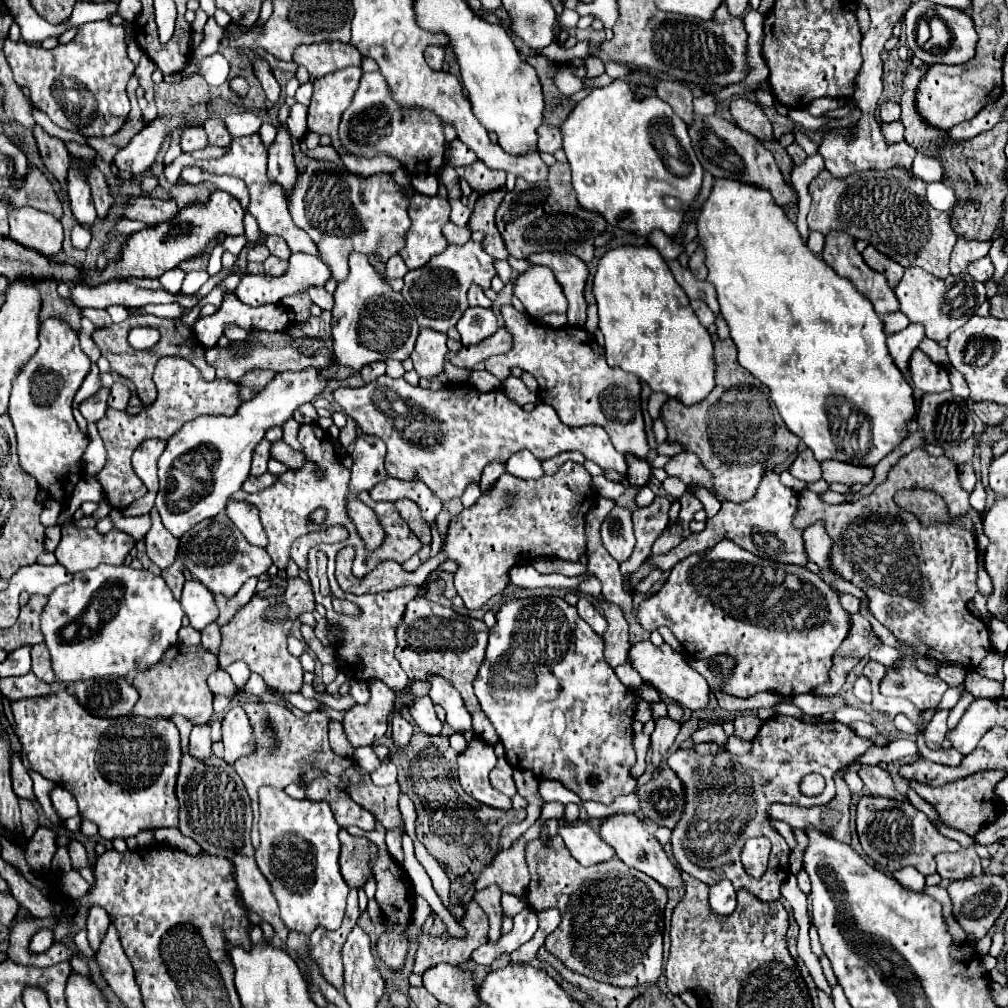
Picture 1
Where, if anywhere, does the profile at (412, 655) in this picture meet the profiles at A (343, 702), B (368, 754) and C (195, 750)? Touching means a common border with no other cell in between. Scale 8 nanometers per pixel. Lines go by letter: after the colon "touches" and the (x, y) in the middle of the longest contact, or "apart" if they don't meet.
A: apart
B: apart
C: apart

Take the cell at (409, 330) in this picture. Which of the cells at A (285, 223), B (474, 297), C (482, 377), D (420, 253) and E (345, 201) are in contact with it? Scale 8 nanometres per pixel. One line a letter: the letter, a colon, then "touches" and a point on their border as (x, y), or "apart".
A: apart
B: apart
C: apart
D: apart
E: touches (348, 262)

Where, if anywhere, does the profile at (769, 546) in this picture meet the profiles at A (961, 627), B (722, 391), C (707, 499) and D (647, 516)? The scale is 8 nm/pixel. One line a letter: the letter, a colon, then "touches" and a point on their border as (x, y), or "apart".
A: touches (794, 513)
B: touches (753, 494)
C: touches (716, 513)
D: touches (637, 568)

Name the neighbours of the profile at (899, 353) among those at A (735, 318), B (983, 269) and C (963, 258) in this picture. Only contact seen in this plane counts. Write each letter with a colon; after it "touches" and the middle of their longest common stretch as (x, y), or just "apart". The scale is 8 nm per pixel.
A: touches (892, 357)
B: apart
C: apart

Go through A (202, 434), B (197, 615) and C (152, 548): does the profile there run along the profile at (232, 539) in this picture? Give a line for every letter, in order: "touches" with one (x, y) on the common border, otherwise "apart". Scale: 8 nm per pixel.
A: touches (199, 522)
B: touches (205, 586)
C: touches (178, 548)

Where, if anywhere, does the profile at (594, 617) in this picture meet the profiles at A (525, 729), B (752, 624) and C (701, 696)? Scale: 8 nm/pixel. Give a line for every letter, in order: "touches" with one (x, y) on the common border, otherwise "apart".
A: touches (586, 622)
B: apart
C: apart

